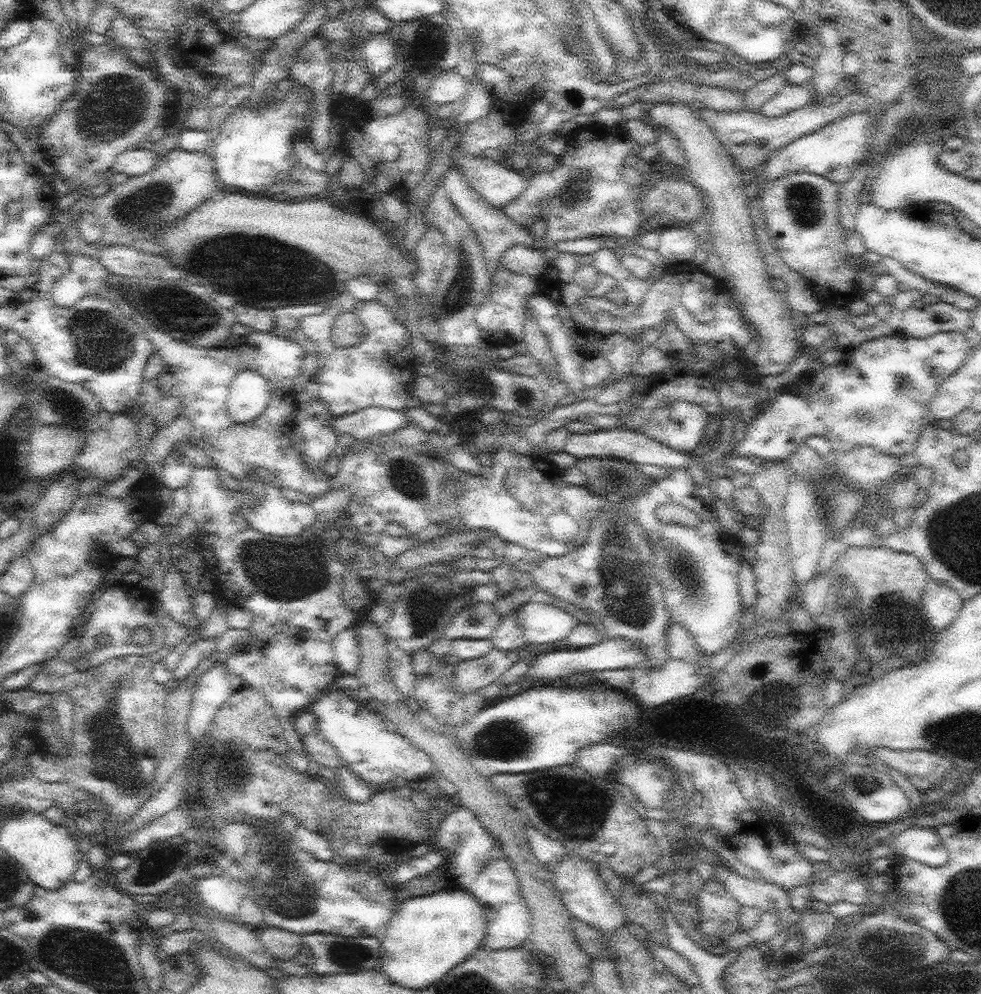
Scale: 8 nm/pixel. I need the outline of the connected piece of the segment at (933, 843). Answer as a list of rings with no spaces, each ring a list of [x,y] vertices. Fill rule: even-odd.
[[[910,827],[900,828],[899,831],[894,832],[897,839],[895,847],[904,858],[910,860],[917,860],[924,865],[931,867],[942,866],[946,864],[949,859],[948,848],[944,845],[939,832],[934,827]]]

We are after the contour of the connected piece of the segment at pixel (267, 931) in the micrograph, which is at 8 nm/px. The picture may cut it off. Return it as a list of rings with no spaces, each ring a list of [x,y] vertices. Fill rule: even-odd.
[[[270,926],[259,931],[259,937],[263,947],[277,960],[294,959],[305,944],[305,935]]]

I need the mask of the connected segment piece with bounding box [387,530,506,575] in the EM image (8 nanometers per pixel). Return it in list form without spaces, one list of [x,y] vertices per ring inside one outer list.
[[[468,530],[468,532],[452,532],[448,536],[434,537],[433,540],[423,542],[406,552],[400,554],[394,563],[387,564],[390,571],[393,569],[402,570],[402,572],[410,574],[410,572],[420,572],[420,567],[432,564],[432,562],[452,562],[465,556],[478,556],[478,558],[502,558],[506,550],[506,544],[490,530]]]

